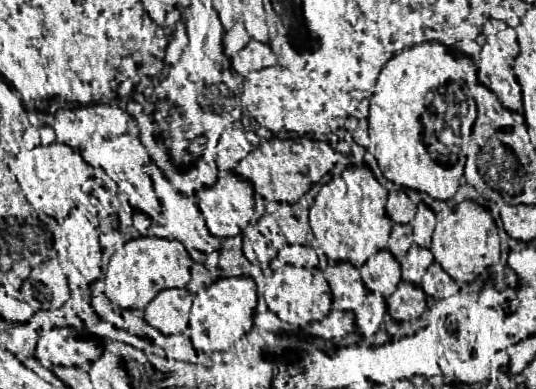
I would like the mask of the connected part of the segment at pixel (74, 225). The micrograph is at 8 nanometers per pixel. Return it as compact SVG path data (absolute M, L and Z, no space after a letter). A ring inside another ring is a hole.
M72 213L68 219L60 223L60 231L54 239L54 249L56 249L56 259L62 267L62 273L70 285L82 287L88 285L90 281L98 279L100 275L100 255L102 255L102 245L98 241L98 233L94 225L88 221L86 215Z

